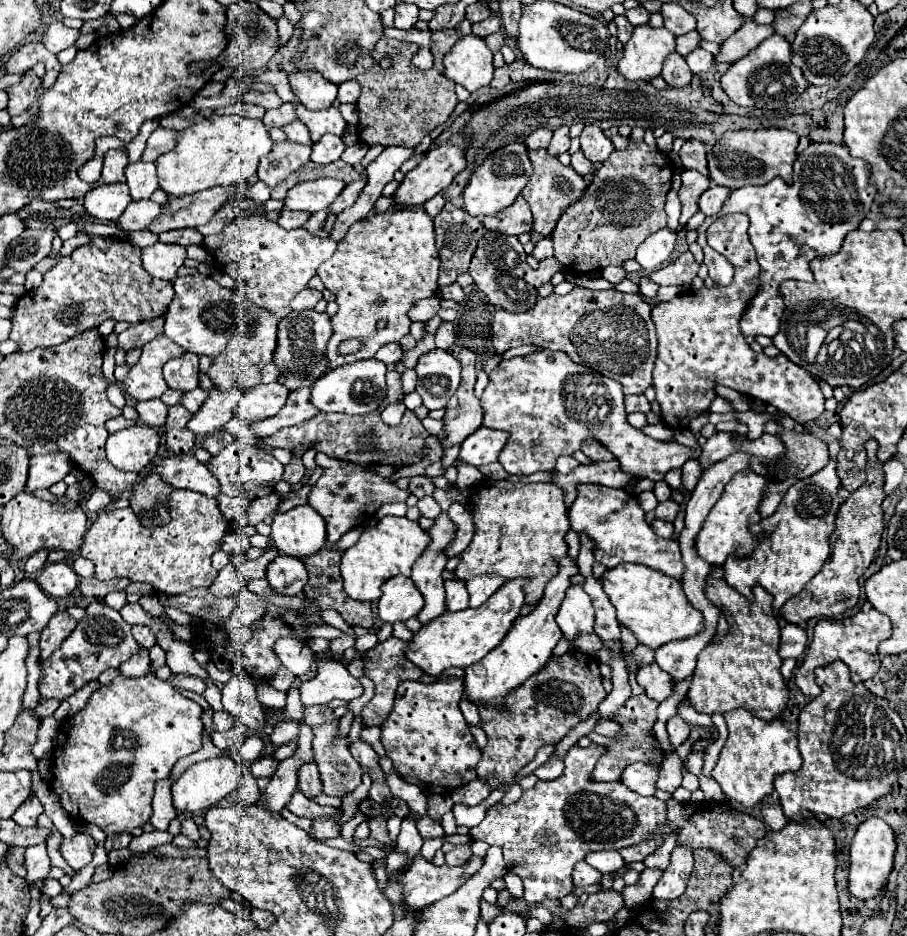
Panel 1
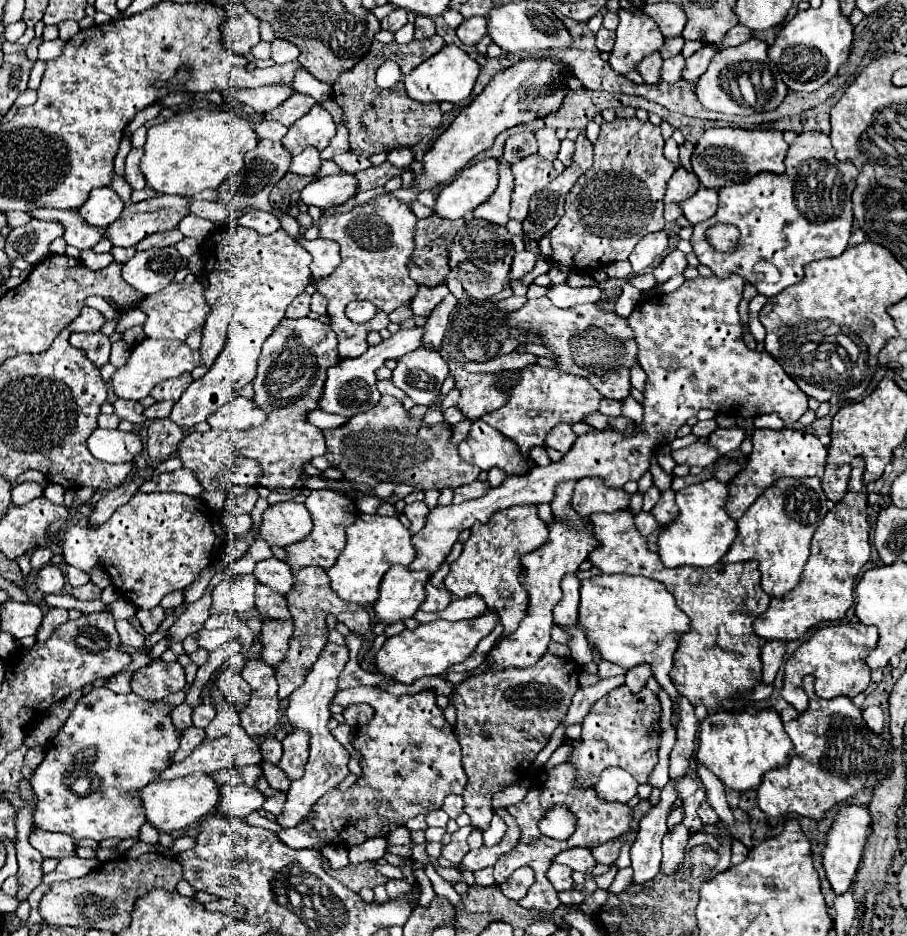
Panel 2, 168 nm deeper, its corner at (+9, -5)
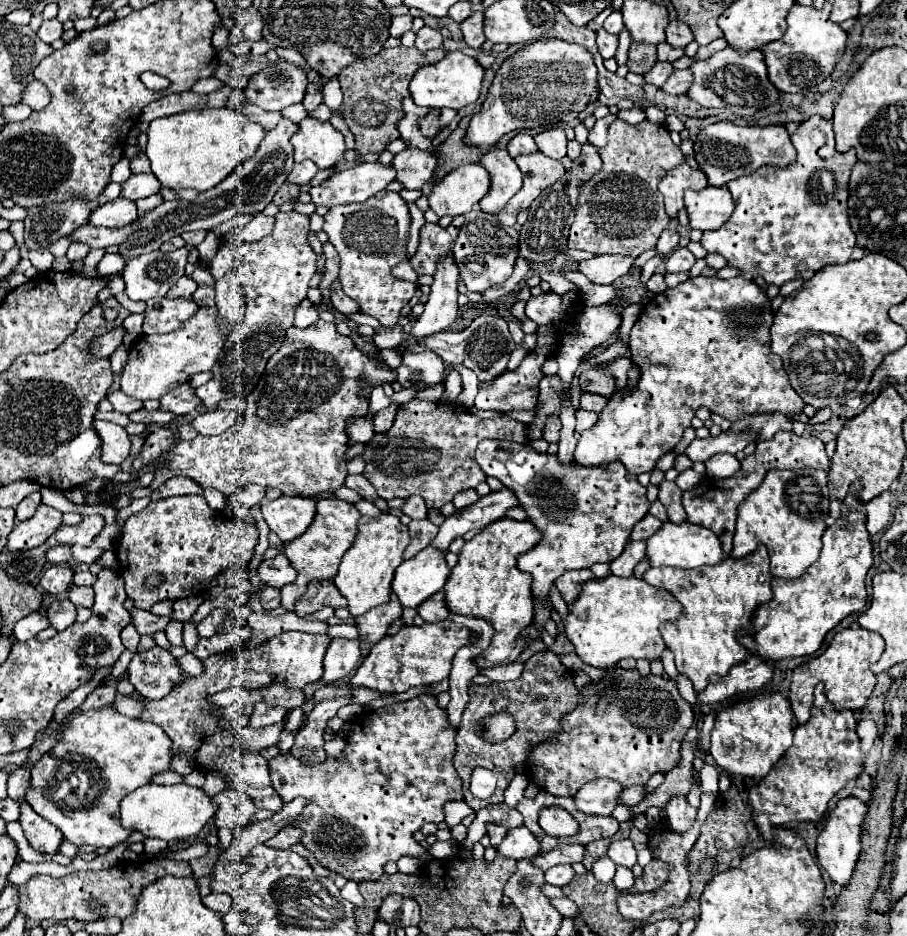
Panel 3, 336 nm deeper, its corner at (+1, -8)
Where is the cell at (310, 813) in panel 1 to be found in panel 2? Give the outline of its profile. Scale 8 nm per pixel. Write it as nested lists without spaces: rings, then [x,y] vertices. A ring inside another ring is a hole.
[[[261,778],[255,788],[263,790],[263,794],[267,796],[267,804],[263,804],[263,808],[265,808],[267,812],[271,812],[273,816],[281,816],[281,814],[283,814],[283,808],[285,808],[285,802],[287,802],[287,794],[269,788],[269,784],[267,784],[265,778]]]

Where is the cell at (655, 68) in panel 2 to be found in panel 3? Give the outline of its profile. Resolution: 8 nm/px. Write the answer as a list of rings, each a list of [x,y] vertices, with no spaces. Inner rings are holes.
[[[631,43],[627,67],[631,73],[643,75],[657,63],[657,51],[653,43]]]

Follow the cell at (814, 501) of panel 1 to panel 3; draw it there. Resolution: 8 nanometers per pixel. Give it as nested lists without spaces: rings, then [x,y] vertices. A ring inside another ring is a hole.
[[[771,469],[763,483],[751,491],[737,509],[731,555],[739,559],[763,543],[771,559],[771,573],[781,579],[797,579],[811,563],[815,563],[821,551],[821,535],[827,517],[829,489],[827,473],[823,469]]]

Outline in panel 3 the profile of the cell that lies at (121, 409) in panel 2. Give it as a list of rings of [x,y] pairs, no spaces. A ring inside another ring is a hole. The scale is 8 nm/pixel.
[[[113,391],[113,393],[109,393],[109,395],[107,395],[107,399],[111,401],[111,405],[113,405],[113,409],[115,409],[115,411],[125,413],[125,415],[129,415],[129,413],[133,413],[133,411],[137,411],[137,409],[141,409],[141,407],[143,407],[143,403],[141,403],[141,401],[131,399],[131,397],[129,397],[129,395],[125,395],[123,391]]]

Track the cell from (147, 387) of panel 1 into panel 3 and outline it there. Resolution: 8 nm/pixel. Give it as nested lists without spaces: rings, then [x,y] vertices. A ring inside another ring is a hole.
[[[199,307],[179,329],[165,335],[143,335],[129,349],[129,361],[121,371],[121,391],[139,401],[161,399],[167,391],[187,383],[191,375],[211,371],[226,339],[225,331],[219,327],[217,307]]]

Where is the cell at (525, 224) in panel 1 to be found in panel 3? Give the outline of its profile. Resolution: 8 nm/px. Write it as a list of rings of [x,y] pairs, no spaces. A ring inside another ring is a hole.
[[[493,147],[491,151],[481,155],[481,165],[491,175],[491,189],[479,201],[479,207],[485,213],[499,213],[507,199],[511,199],[521,187],[521,171],[517,163],[509,157],[507,149]]]

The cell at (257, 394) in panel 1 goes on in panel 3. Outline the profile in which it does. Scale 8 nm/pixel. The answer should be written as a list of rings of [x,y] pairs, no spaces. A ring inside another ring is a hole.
[[[205,411],[195,415],[191,421],[191,427],[199,435],[219,435],[235,425],[235,419],[239,417],[239,411]]]

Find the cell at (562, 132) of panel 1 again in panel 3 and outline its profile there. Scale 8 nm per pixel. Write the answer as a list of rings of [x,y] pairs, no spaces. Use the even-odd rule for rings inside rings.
[[[553,127],[553,129],[547,129],[543,133],[537,133],[533,139],[535,139],[539,151],[551,159],[563,159],[567,155],[565,153],[567,137],[565,137],[563,127]]]

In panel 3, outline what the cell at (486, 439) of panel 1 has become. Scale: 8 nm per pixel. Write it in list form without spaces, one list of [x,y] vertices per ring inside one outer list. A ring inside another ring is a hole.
[[[485,439],[483,443],[479,443],[475,459],[485,471],[485,475],[499,479],[509,491],[513,491],[513,495],[519,501],[519,507],[523,507],[527,513],[527,521],[531,521],[543,533],[541,541],[531,551],[523,553],[517,559],[517,567],[525,573],[531,573],[535,579],[533,581],[533,591],[537,593],[535,595],[535,621],[525,631],[527,639],[533,641],[539,637],[537,627],[545,625],[545,621],[551,617],[551,609],[547,605],[549,595],[545,593],[555,583],[555,579],[563,575],[563,571],[567,569],[589,569],[595,563],[609,563],[617,559],[629,541],[629,533],[633,525],[649,513],[651,501],[647,499],[647,489],[637,481],[635,475],[629,475],[623,463],[605,463],[599,467],[583,467],[579,463],[571,463],[571,467],[565,467],[557,459],[557,455],[537,453],[529,445],[503,443],[495,439]],[[541,481],[543,481],[543,489],[531,489]]]

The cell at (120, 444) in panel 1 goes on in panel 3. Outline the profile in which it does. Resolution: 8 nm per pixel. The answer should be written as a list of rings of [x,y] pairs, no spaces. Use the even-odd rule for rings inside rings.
[[[93,421],[95,431],[101,439],[101,461],[121,465],[129,457],[129,433],[125,427],[109,423],[109,421]]]

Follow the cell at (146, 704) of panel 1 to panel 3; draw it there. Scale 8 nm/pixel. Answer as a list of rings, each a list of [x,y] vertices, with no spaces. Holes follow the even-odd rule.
[[[111,705],[97,711],[85,711],[69,719],[63,739],[47,755],[43,755],[39,763],[35,763],[25,801],[35,813],[53,823],[67,841],[75,845],[113,847],[133,833],[121,827],[119,801],[137,787],[147,785],[155,773],[167,771],[171,757],[171,739],[167,739],[167,733],[159,725],[123,717]]]

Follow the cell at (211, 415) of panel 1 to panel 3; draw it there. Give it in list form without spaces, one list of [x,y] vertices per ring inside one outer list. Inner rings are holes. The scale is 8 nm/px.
[[[297,211],[277,213],[271,235],[263,237],[259,243],[223,245],[211,261],[209,271],[215,279],[219,279],[221,273],[237,273],[247,293],[245,317],[233,327],[223,351],[219,353],[219,359],[211,369],[213,379],[195,389],[203,407],[213,411],[219,401],[253,391],[269,357],[281,347],[283,333],[293,325],[297,305],[307,297],[309,281],[317,271],[315,253],[309,245],[309,215]]]

